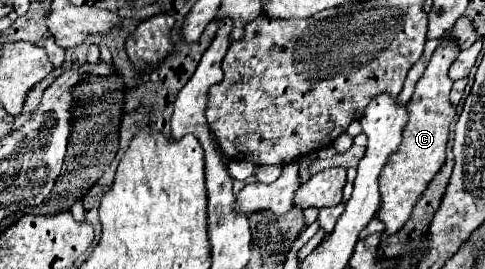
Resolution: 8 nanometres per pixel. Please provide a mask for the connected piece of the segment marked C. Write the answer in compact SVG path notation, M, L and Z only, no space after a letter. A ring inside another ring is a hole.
M445 37L437 51L433 53L423 77L415 85L415 93L411 101L407 103L407 127L403 129L403 141L397 153L393 153L387 161L387 165L381 171L379 177L379 189L381 189L381 207L377 211L377 219L383 221L385 233L393 235L403 229L405 221L409 219L415 203L419 201L421 193L429 185L429 181L437 175L437 171L445 163L445 149L449 141L449 127L455 117L455 107L449 103L449 93L453 87L453 81L449 79L449 67L457 59L459 47L455 41Z

